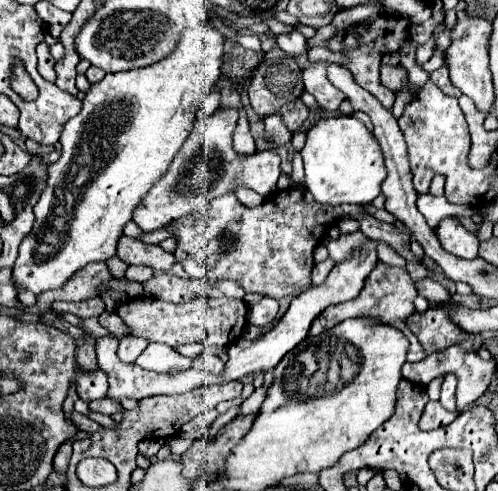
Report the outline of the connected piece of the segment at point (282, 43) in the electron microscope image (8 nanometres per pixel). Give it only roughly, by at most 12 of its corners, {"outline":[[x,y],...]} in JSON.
{"outline":[[300,32],[280,34],[278,46],[288,56],[308,52],[306,38]]}

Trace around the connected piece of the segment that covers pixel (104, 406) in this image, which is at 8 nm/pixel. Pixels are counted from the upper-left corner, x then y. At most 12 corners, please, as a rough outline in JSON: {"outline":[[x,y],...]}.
{"outline":[[92,400],[90,410],[102,414],[122,412],[122,404],[108,400]]}

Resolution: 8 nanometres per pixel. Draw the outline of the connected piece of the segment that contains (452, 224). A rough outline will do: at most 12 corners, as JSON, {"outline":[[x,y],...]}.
{"outline":[[456,216],[436,226],[446,252],[478,258],[478,240]]}

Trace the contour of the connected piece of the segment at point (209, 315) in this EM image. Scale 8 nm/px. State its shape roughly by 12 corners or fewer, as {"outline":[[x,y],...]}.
{"outline":[[232,298],[124,302],[134,336],[164,344],[226,346],[246,326]]}

